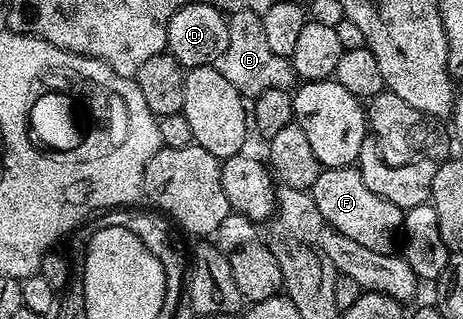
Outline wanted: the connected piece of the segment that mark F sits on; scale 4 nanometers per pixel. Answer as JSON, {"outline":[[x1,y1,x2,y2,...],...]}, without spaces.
{"outline":[[321,168,310,192,314,207,318,207,318,215,322,215,327,228,347,235,354,239,354,243,362,243,366,251,391,253,397,248,404,227,405,210,390,203,390,199,382,199,382,195,374,195,374,191,366,187,366,179,362,179,359,168]]}

